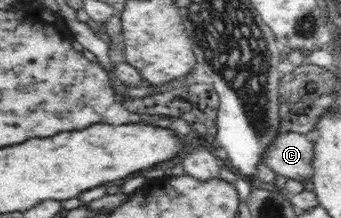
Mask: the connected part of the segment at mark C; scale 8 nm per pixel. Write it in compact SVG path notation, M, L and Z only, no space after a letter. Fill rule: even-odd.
M283 132L265 151L264 163L278 176L299 182L312 180L314 143L294 132Z

